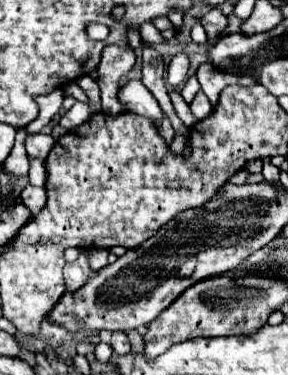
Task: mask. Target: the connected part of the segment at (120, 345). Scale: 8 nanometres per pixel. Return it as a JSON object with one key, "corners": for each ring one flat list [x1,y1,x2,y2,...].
{"corners":[[115,331,115,333,111,335,111,341,109,341,109,343,111,343,111,347,113,347,115,353,123,353,123,355,125,355,125,351,131,351,127,333,119,333,119,331]]}

